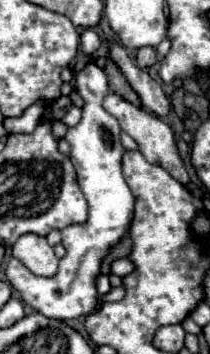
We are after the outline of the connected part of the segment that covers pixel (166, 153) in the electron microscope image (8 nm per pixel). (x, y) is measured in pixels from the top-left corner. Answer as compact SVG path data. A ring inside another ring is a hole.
M108 94L106 96L106 106L104 110L112 116L116 116L120 128L130 134L136 142L138 142L138 150L144 154L144 158L150 162L150 164L156 164L156 166L162 166L172 178L176 178L180 184L188 184L188 174L186 174L186 168L184 168L184 162L180 160L178 156L178 148L176 148L176 142L174 142L174 134L170 130L168 124L164 124L160 118L148 114L144 108L136 108L134 104L126 102L124 98L116 96L116 94Z

